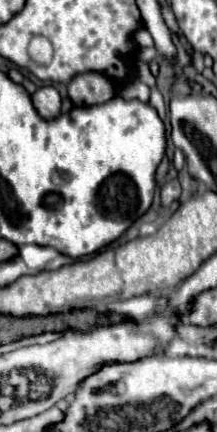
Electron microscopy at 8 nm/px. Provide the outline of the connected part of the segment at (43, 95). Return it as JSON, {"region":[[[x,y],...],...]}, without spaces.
{"region":[[[40,87],[34,95],[32,95],[32,101],[34,101],[34,107],[36,111],[40,113],[42,119],[54,119],[58,113],[60,113],[60,93],[54,89],[54,87]]]}

